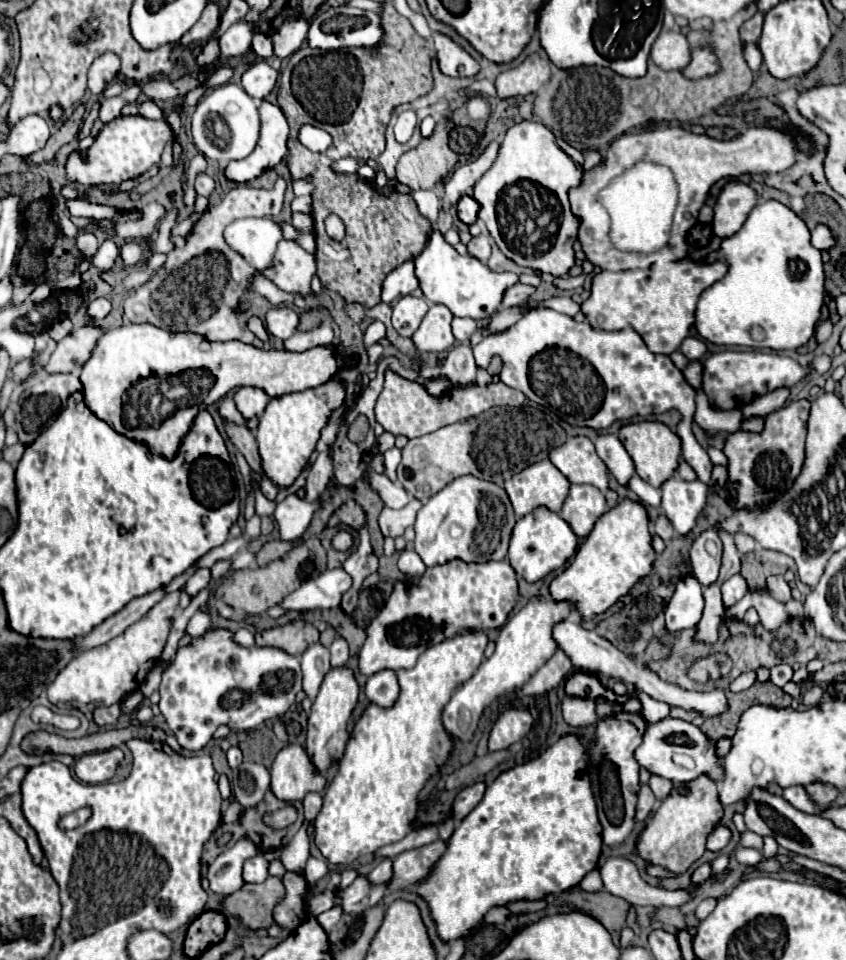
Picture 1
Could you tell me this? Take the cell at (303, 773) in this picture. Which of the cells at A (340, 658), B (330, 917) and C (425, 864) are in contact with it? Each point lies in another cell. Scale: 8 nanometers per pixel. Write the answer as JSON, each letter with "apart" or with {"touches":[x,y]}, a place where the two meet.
{"A":"apart","B":"apart","C":"apart"}

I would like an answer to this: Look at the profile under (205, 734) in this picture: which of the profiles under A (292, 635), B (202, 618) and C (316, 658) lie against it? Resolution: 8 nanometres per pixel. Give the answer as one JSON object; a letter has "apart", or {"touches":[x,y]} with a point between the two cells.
{"A":{"touches":[278,648]},"B":{"touches":[203,634]},"C":{"touches":[302,673]}}

